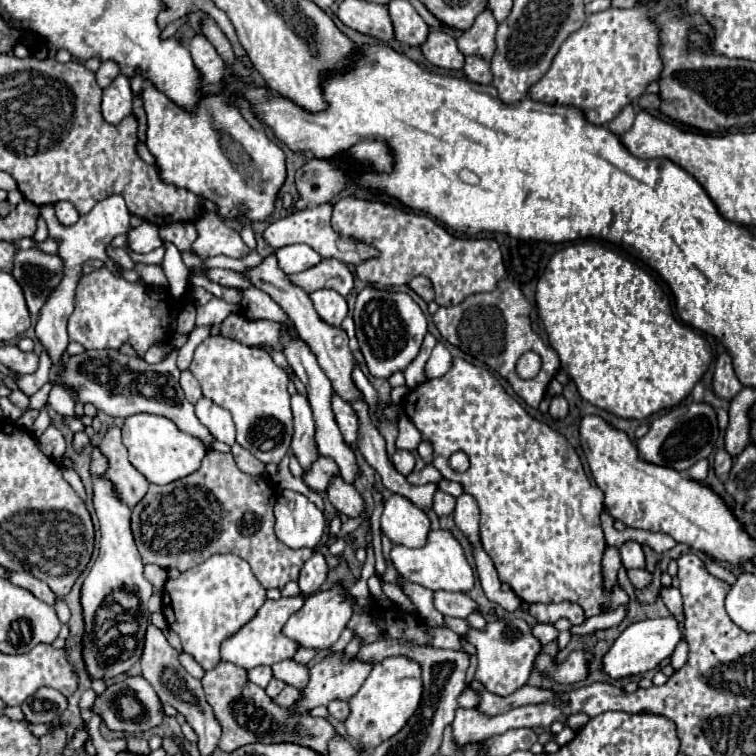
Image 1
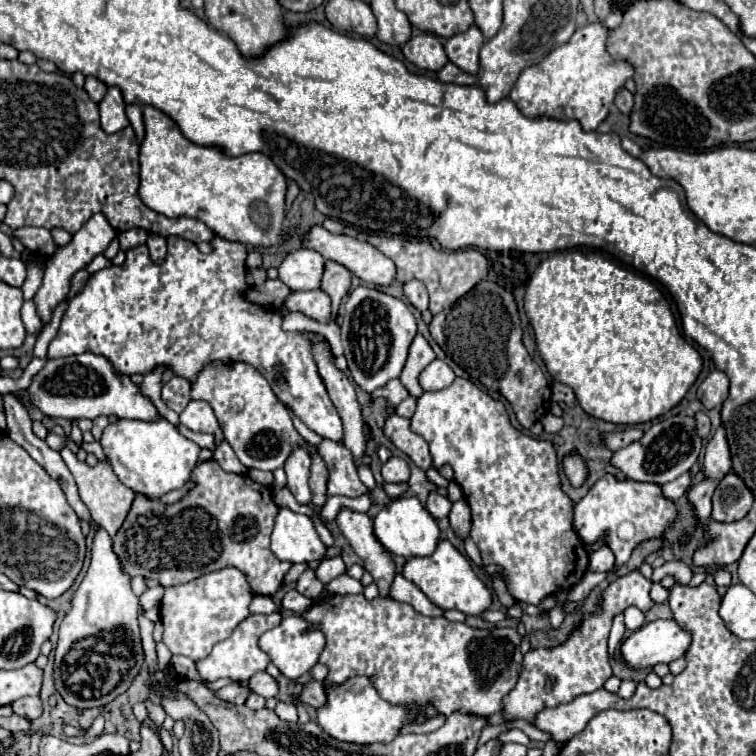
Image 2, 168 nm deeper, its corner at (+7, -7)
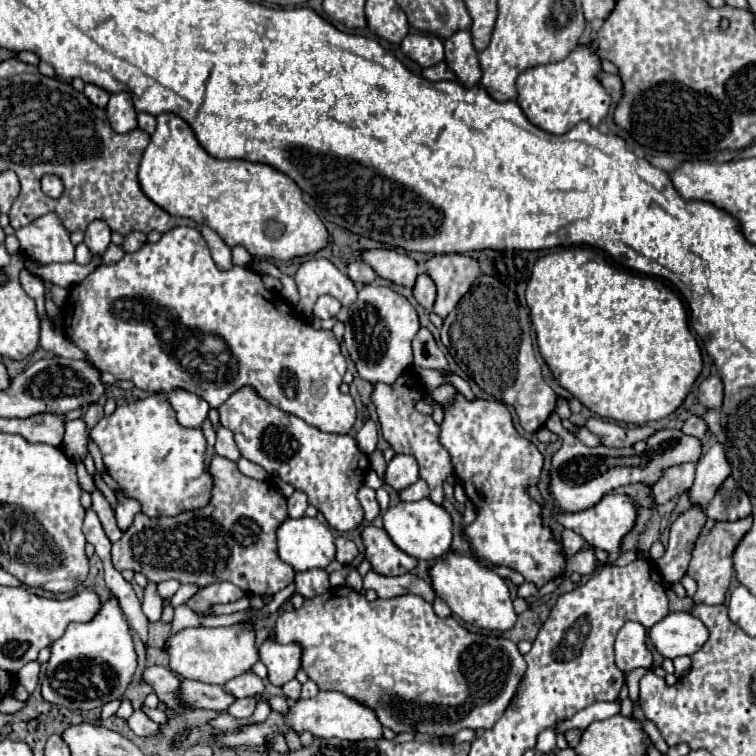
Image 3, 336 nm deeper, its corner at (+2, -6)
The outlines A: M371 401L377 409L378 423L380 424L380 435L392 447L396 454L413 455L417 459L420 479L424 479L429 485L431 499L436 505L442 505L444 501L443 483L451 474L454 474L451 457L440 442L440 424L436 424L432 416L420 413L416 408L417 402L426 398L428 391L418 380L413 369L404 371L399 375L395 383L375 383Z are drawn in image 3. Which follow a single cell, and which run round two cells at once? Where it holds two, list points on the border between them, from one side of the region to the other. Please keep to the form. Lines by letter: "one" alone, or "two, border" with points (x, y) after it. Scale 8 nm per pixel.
A: one

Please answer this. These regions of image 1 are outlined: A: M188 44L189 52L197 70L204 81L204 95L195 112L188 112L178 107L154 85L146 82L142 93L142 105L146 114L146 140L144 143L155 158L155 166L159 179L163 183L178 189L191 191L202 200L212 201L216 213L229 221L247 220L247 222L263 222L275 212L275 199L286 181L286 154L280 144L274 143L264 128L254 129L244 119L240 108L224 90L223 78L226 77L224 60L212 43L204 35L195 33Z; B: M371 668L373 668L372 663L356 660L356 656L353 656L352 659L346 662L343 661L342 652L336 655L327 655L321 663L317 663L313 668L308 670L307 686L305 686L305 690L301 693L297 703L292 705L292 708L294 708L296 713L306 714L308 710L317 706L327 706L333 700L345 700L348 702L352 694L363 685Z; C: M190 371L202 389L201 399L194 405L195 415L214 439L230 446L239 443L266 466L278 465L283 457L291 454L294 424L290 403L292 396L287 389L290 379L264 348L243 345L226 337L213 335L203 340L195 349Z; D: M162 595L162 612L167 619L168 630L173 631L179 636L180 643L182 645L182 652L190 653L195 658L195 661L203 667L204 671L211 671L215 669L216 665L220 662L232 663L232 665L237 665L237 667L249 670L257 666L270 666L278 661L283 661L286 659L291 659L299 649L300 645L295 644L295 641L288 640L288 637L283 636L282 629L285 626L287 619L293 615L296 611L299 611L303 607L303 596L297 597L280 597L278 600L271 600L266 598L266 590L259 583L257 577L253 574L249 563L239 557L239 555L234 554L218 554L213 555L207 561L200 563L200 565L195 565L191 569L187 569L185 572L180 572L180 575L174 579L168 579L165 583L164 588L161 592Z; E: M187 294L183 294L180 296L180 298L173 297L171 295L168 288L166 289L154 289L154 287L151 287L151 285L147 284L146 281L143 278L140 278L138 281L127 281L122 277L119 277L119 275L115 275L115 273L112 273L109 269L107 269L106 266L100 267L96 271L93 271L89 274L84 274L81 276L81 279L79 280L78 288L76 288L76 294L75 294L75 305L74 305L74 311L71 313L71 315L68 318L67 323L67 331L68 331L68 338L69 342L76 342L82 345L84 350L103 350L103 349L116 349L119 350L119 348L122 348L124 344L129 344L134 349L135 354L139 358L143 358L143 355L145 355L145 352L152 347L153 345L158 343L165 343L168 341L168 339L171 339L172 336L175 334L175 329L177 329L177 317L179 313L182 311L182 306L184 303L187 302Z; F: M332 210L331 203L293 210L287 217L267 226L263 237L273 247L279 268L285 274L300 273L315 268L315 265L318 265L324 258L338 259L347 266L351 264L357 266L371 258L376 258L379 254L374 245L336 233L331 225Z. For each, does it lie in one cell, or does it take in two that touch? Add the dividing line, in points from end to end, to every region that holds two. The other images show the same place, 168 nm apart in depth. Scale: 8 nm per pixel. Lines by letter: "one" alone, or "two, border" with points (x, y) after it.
A: one
B: one
C: two, border (202, 396), (210, 398), (230, 414), (234, 423), (236, 441)
D: two, border (266, 598), (249, 620), (220, 643), (220, 661)
E: one
F: two, border (274, 250), (287, 244), (303, 243), (308, 244), (324, 257)

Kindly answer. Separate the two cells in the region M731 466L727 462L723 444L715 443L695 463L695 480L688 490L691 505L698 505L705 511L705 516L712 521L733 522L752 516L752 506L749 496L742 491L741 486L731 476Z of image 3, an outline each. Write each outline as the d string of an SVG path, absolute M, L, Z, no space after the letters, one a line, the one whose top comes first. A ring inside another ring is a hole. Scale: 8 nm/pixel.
M719 441L695 463L695 480L688 490L691 505L706 509L719 486L731 476L731 472L723 444Z
M730 476L719 486L711 504L704 509L708 519L720 522L733 522L750 517L752 510L749 496Z

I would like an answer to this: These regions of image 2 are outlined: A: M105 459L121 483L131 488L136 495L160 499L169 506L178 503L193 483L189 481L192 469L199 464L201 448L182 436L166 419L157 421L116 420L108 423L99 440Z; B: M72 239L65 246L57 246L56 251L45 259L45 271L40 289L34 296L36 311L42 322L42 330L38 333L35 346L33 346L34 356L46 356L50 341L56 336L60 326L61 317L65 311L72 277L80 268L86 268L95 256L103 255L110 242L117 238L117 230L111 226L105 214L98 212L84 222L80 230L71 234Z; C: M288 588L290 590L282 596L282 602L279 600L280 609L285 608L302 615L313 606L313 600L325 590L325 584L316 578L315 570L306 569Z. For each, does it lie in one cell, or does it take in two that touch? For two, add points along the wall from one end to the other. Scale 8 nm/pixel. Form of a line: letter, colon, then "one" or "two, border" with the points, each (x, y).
A: two, border (188, 480), (180, 488), (164, 493), (158, 498)
B: two, border (66, 303), (62, 301), (53, 310), (49, 320), (43, 325)
C: two, border (293, 585), (303, 595), (312, 600)

